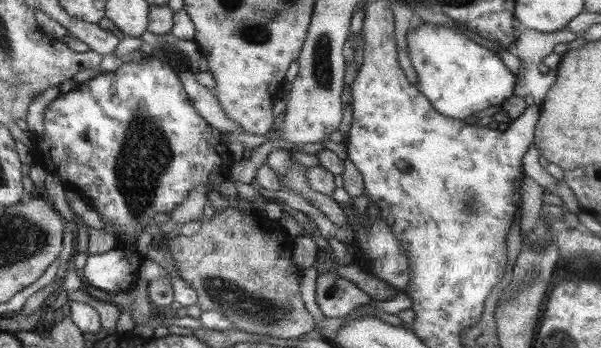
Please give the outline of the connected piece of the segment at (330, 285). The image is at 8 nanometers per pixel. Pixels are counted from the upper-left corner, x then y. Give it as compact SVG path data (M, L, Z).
M335 271L317 276L316 301L324 318L346 317L354 312L356 306L371 304L376 300Z

